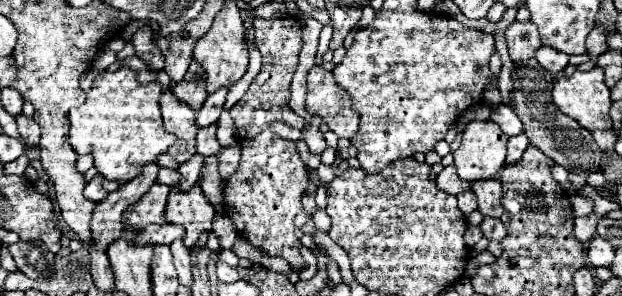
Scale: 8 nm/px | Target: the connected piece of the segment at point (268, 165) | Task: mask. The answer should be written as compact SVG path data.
M282 17L282 19L270 19L270 21L256 19L254 21L254 43L260 49L264 63L262 63L260 73L252 81L250 89L234 105L234 109L230 109L230 115L232 115L234 125L236 125L238 143L242 147L242 161L240 161L236 173L226 181L224 207L226 207L226 215L234 221L234 225L238 227L238 233L246 241L250 241L254 247L266 251L272 257L286 259L292 269L302 271L302 269L308 267L308 263L300 255L300 239L294 233L294 217L296 217L298 211L302 211L300 199L302 199L302 195L308 187L308 177L306 177L308 169L300 161L300 155L296 151L294 141L282 139L282 137L270 133L272 121L282 121L282 123L286 123L294 129L302 129L302 125L304 125L302 117L298 117L288 105L290 103L290 81L292 81L292 75L294 75L296 65L298 65L298 53L302 49L302 25L294 17Z

